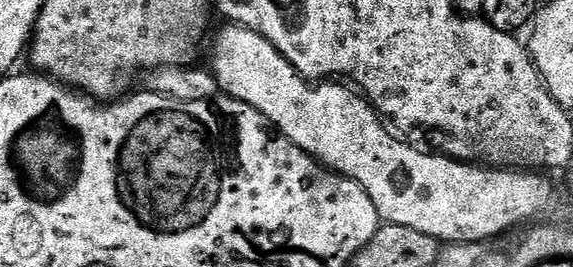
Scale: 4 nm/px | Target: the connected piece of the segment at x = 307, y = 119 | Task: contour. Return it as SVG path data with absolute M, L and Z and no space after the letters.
M228 25L228 28L216 39L216 52L212 55L210 67L215 74L216 82L220 85L221 92L225 96L237 99L254 109L258 109L258 113L262 113L267 117L286 138L294 141L294 145L301 147L307 155L314 156L319 163L323 163L325 167L331 167L333 171L336 171L340 175L345 175L354 181L358 181L358 185L362 185L362 189L366 189L366 193L370 193L370 201L374 201L374 209L378 209L380 218L384 223L406 225L406 229L418 229L418 233L426 233L426 237L439 239L441 244L444 245L455 243L481 243L484 245L488 243L487 239L492 239L495 235L500 235L503 231L508 231L511 227L516 227L519 223L524 223L527 219L532 219L542 214L552 199L552 187L543 179L545 177L543 174L529 173L515 169L497 169L475 163L461 163L458 159L450 159L447 155L439 153L427 155L426 152L419 151L418 148L411 147L408 143L403 143L398 136L391 135L388 132L390 130L389 124L381 118L376 108L368 102L367 98L359 90L353 89L351 86L345 85L340 81L320 81L315 83L305 79L303 75L299 75L292 68L290 61L286 61L282 57L282 53L278 53L278 49L274 49L274 45L270 45L270 41L266 41L266 37L254 33L249 27Z

